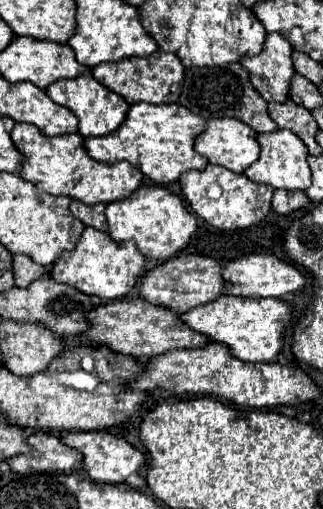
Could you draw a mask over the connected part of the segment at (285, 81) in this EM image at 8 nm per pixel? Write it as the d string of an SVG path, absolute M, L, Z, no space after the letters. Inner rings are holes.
M270 33L260 55L246 55L240 61L252 77L254 89L268 103L284 103L290 99L290 81L296 75L292 67L292 45L280 35Z

